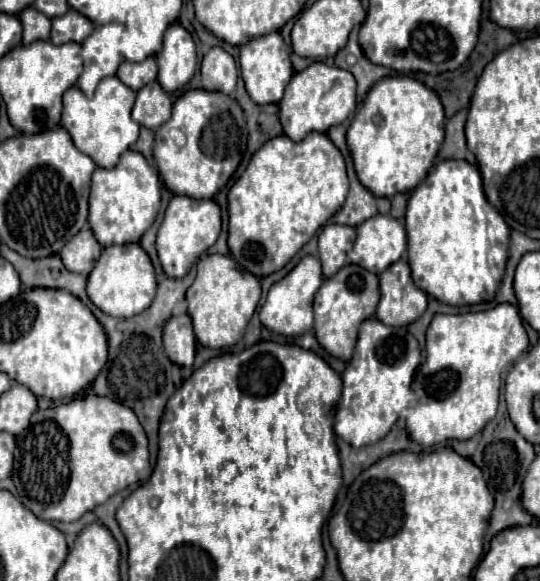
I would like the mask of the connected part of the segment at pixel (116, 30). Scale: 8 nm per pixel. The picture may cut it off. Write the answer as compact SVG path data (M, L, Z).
M121 23L97 25L95 31L83 41L83 73L77 81L77 87L85 95L93 95L101 79L117 73L123 55L119 51L123 35Z

